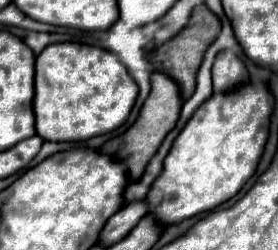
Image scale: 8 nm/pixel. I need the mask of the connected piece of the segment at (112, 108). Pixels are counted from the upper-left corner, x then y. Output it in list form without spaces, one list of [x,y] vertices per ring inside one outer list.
[[[53,43],[41,51],[35,65],[35,129],[45,141],[87,141],[121,127],[135,103],[137,85],[129,77],[125,65],[109,51],[79,43]]]

